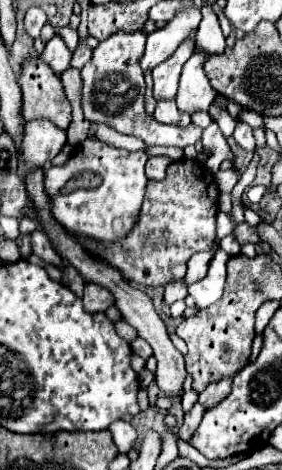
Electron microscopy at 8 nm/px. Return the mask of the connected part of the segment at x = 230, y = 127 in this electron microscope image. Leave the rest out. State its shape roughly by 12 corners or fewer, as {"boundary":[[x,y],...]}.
{"boundary":[[212,104],[210,116],[220,126],[224,138],[230,138],[236,120]]}

